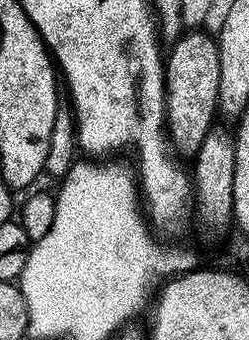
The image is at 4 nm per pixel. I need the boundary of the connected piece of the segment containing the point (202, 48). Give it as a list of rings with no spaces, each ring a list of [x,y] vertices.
[[[203,29],[188,30],[175,43],[170,44],[165,55],[167,81],[165,126],[172,148],[180,156],[194,157],[201,149],[205,135],[217,123],[215,115],[217,116],[219,111],[221,57],[216,36],[206,35],[205,32]]]

